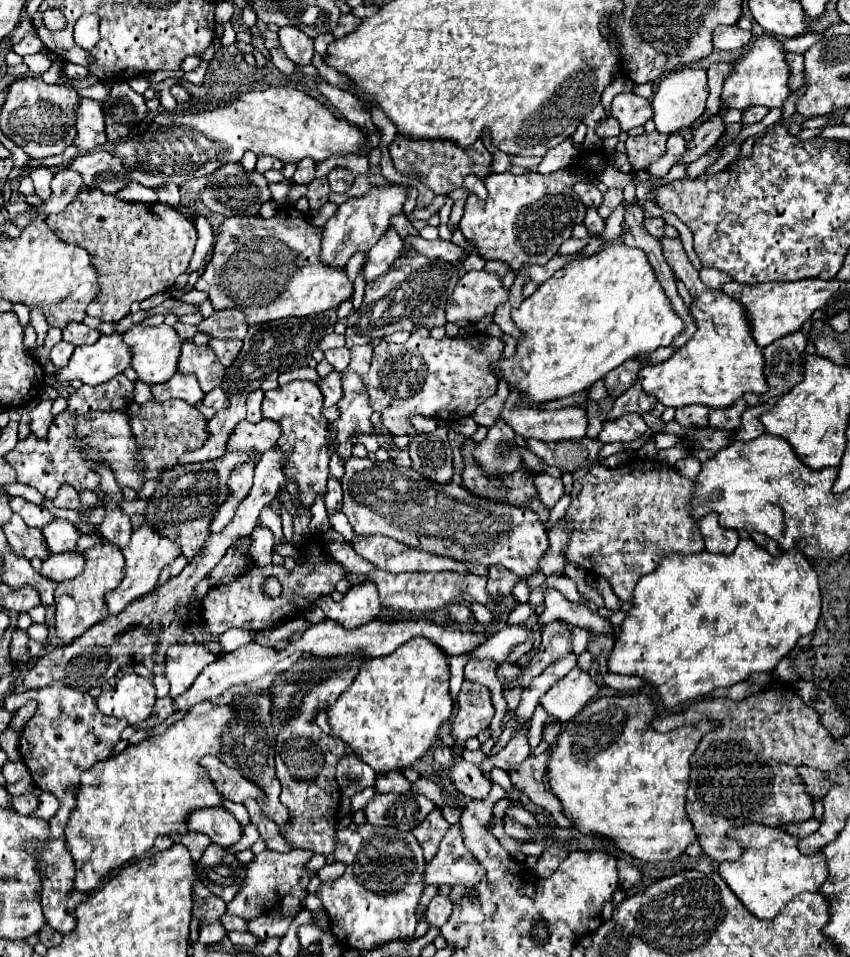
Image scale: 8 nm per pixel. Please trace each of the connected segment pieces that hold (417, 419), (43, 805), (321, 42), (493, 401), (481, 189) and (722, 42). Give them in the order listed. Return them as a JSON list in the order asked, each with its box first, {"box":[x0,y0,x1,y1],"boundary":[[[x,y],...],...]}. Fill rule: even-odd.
[{"box":[410,416,437,433],"boundary":[[[415,416],[410,419],[411,424],[419,433],[432,432],[437,428],[437,421],[435,418]]]},{"box":[32,792,60,820],"boundary":[[[44,792],[44,794],[38,798],[38,812],[32,814],[32,816],[40,816],[40,818],[48,820],[52,814],[56,814],[58,808],[60,808],[58,798],[56,798],[52,792]]]},{"box":[314,34,336,58],"boundary":[[[324,34],[324,36],[318,36],[316,40],[314,40],[314,48],[316,48],[316,52],[322,56],[322,58],[326,58],[326,54],[328,54],[328,44],[332,44],[336,38],[332,36],[332,34]]]},{"box":[472,378,510,428],"boundary":[[[498,378],[498,392],[496,392],[496,396],[488,398],[488,400],[472,414],[472,418],[476,420],[476,424],[490,428],[490,426],[498,420],[498,416],[500,416],[498,412],[502,410],[502,406],[504,406],[508,394],[510,394],[510,388],[508,388],[506,380],[504,380],[504,378]]]},{"box":[463,175,488,200],"boundary":[[[468,175],[464,179],[463,187],[468,190],[469,194],[476,194],[481,200],[484,200],[484,198],[487,198],[488,196],[483,179],[480,179],[475,175]]]},{"box":[712,26,752,50],"boundary":[[[720,26],[712,34],[712,44],[718,50],[742,50],[750,44],[752,32],[740,30],[738,26]]]}]

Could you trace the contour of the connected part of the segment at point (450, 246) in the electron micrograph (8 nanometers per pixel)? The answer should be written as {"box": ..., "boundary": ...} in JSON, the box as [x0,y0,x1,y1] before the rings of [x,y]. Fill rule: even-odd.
{"box":[402,236,464,264],"boundary":[[[410,236],[404,240],[404,250],[402,254],[408,250],[408,248],[416,248],[420,254],[428,256],[428,258],[444,258],[452,264],[458,264],[458,260],[464,256],[464,248],[460,248],[458,244],[450,242],[450,240],[442,240],[442,238],[436,238],[436,240],[424,240],[422,236]]]}

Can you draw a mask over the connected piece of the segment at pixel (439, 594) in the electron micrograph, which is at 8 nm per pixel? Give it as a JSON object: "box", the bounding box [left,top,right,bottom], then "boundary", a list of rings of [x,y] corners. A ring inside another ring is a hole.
{"box":[366,568,518,612],"boundary":[[[374,568],[366,580],[376,582],[382,606],[392,610],[392,612],[432,612],[438,610],[446,604],[452,602],[462,602],[464,594],[468,594],[474,602],[478,604],[488,604],[494,602],[502,612],[512,612],[518,606],[518,600],[510,596],[500,596],[494,600],[492,594],[486,590],[486,578],[484,576],[474,576],[474,574],[460,574],[460,572],[406,572],[406,574],[390,574],[386,570]]]}

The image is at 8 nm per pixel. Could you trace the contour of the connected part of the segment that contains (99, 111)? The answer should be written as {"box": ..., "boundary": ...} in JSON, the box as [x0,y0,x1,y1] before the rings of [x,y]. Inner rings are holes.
{"box":[74,98,106,152],"boundary":[[[82,98],[76,110],[76,130],[78,136],[74,144],[88,152],[106,142],[106,124],[104,124],[104,108],[98,100]]]}

